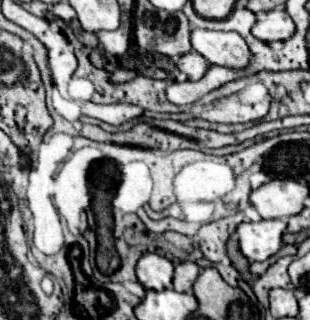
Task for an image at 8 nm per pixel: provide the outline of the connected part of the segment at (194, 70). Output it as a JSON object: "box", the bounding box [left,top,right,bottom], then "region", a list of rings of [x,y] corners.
{"box":[177,50,209,80],"region":[[[191,50],[187,54],[183,54],[179,60],[177,60],[177,68],[189,78],[189,80],[201,80],[203,74],[207,72],[209,64],[203,56],[199,56],[199,52]]]}

